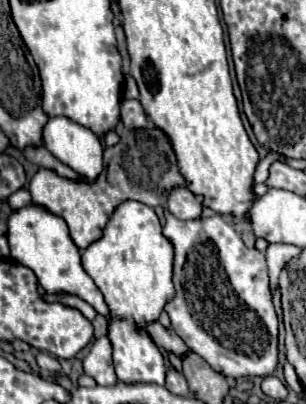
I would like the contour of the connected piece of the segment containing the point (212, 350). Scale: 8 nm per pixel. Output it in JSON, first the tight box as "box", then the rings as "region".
{"box":[162,207,278,378],"region":[[[164,207],[164,215],[166,224],[162,232],[176,248],[172,278],[176,292],[174,298],[164,306],[174,332],[190,350],[200,354],[216,372],[224,374],[226,378],[270,376],[278,366],[278,318],[272,304],[264,254],[256,248],[246,248],[240,234],[220,214],[208,218],[178,220]]]}

